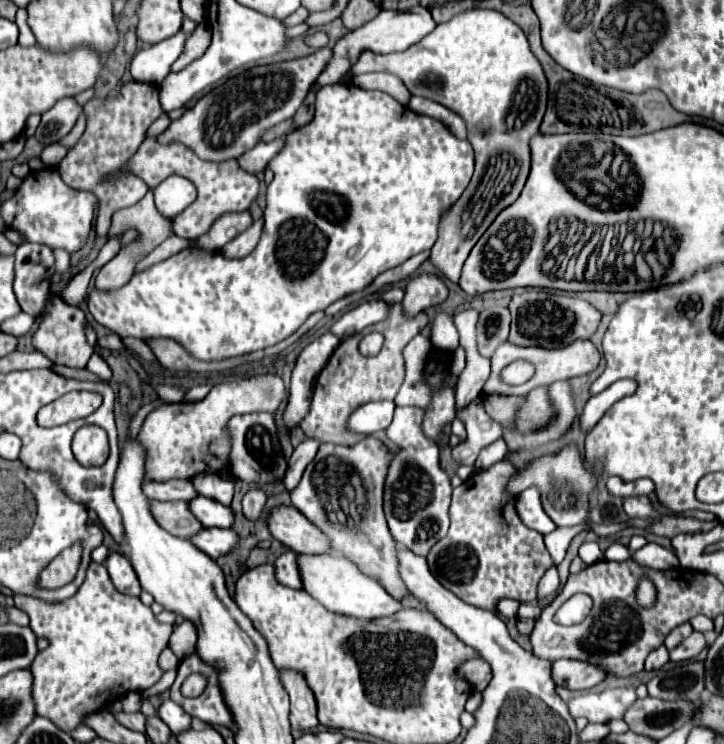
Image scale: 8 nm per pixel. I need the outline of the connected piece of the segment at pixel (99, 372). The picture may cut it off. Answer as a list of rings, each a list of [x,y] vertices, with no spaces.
[[[94,354],[94,356],[90,358],[90,362],[88,362],[86,370],[90,370],[92,374],[96,374],[100,380],[106,380],[106,382],[112,378],[112,372],[110,372],[108,364],[106,364],[98,354]]]

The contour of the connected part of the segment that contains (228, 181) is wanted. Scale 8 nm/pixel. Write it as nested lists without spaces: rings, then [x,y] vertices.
[[[146,138],[138,152],[132,156],[128,170],[132,174],[138,174],[150,188],[156,188],[168,174],[178,174],[194,182],[198,190],[198,198],[194,204],[190,204],[182,214],[178,214],[172,224],[174,224],[174,234],[186,240],[196,240],[202,234],[210,230],[210,226],[226,212],[242,212],[248,210],[250,204],[258,198],[260,194],[260,180],[254,174],[244,172],[236,160],[224,160],[224,162],[210,162],[202,160],[190,150],[188,146],[180,142],[168,142],[162,144],[158,138]]]

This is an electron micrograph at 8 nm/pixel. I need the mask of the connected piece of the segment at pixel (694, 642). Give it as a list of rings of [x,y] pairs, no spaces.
[[[692,632],[686,640],[682,640],[674,650],[670,650],[670,660],[672,662],[682,662],[698,656],[702,648],[706,646],[706,638],[702,632]]]

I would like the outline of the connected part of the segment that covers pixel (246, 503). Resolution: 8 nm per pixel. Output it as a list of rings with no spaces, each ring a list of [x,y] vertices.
[[[250,490],[244,500],[242,500],[242,508],[244,508],[244,516],[248,520],[258,520],[262,516],[262,510],[266,506],[266,494],[262,490]]]

